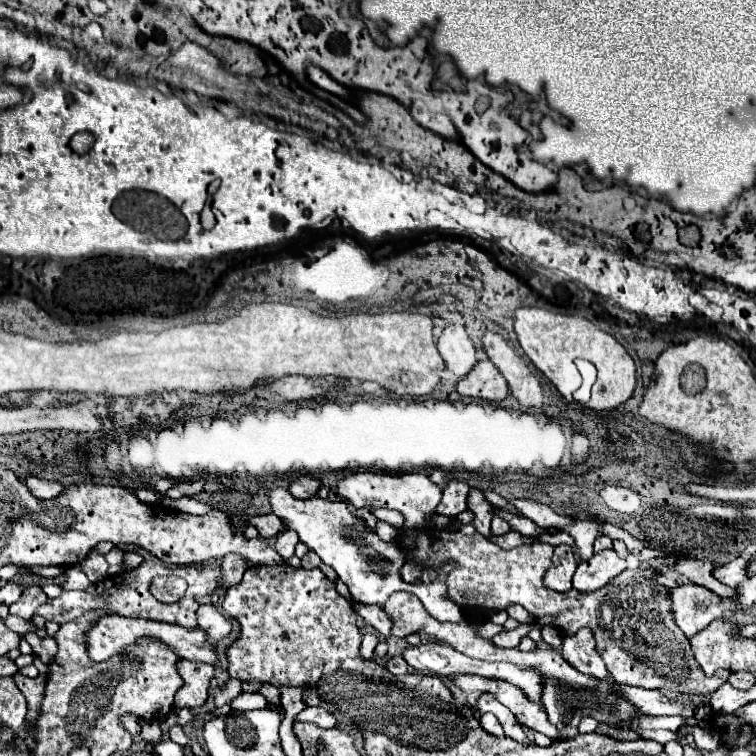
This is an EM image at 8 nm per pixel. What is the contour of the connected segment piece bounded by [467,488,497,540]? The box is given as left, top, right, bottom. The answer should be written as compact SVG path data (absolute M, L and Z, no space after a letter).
M471 488L471 490L469 490L469 498L467 498L467 506L469 506L469 510L475 514L473 524L475 524L477 532L481 532L483 536L487 536L489 540L497 540L497 536L491 536L490 532L493 506L487 501L487 498L485 498L483 490Z

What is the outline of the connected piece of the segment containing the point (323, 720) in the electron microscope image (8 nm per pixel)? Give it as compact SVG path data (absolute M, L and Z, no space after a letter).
M305 708L301 714L295 716L295 722L309 722L309 724L317 724L319 728L335 728L335 716L321 710L321 708Z

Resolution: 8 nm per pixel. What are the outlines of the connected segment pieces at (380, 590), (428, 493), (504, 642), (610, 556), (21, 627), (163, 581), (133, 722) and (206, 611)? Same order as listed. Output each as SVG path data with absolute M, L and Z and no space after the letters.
M285 488L271 490L269 502L273 506L273 514L277 514L289 530L295 530L301 542L337 572L339 580L349 586L351 598L355 602L383 606L393 592L409 592L411 584L403 582L401 578L401 566L405 562L403 550L395 542L381 540L363 518L349 512L345 502L331 502L319 496L297 500Z
M361 472L349 478L343 478L337 486L337 492L355 508L393 508L405 516L405 528L411 530L411 538L415 538L417 530L425 528L423 518L429 512L435 512L437 504L441 502L441 488L429 480L425 474L381 474L381 472Z
M519 626L519 628L515 628L515 630L511 630L511 632L505 632L505 630L501 630L495 638L493 638L493 644L495 646L503 646L503 648L515 648L515 646L519 646L519 640L523 638L523 636L527 636L527 632L531 630L533 626Z
M603 550L587 562L579 562L573 574L573 588L581 592L595 592L619 576L625 568L627 562L619 558L615 550Z
M7 616L5 618L5 624L15 630L17 634L27 634L27 630L35 630L35 626L31 622L25 622L23 618L17 618L17 616Z
M161 576L161 578L153 578L151 582L151 594L167 604L173 604L179 598L183 598L185 590L187 590L187 582L177 576Z
M124 714L120 716L121 725L131 734L140 732L141 725L139 718L133 714Z
M213 604L199 606L197 620L199 620L199 628L209 634L209 642L219 642L223 636L227 636L231 632L229 620Z

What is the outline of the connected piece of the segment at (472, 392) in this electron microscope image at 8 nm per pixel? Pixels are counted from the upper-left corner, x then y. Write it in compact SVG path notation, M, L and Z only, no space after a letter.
M489 360L477 362L475 368L457 384L457 392L461 396L497 404L509 396L505 378L501 378L501 372Z

